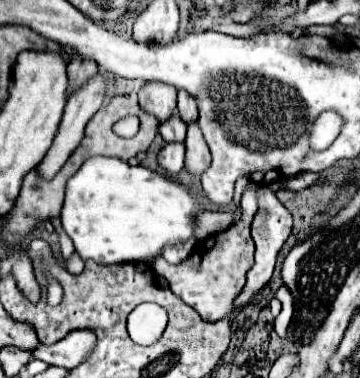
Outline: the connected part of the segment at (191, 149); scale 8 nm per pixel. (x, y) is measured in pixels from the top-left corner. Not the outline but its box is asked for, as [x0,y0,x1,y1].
[184,121,210,175]

